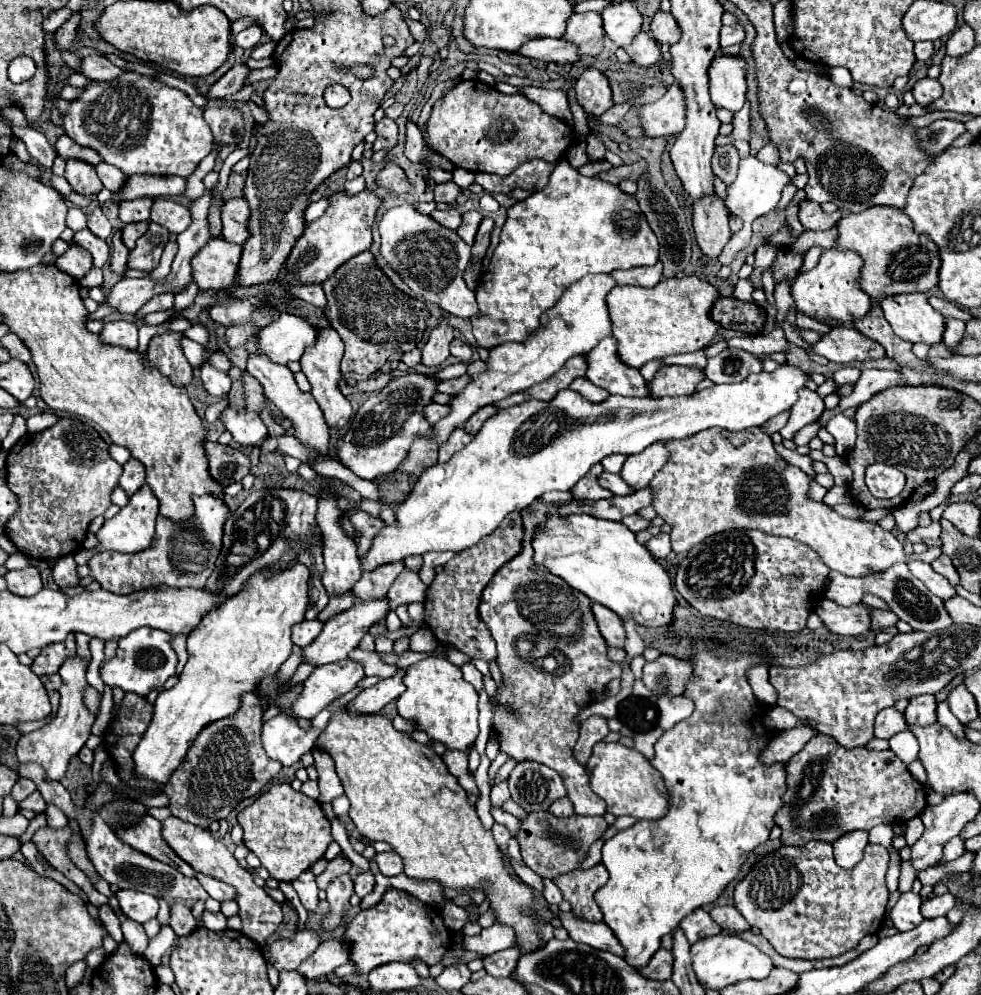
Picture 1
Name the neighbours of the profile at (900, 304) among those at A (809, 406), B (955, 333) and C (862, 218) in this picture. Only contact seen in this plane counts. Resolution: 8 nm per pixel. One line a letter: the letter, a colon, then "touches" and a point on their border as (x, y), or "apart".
A: apart
B: touches (944, 329)
C: touches (901, 293)

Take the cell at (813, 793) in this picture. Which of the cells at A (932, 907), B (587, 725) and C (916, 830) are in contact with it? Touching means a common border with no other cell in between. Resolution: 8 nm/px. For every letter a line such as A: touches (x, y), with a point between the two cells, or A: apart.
A: apart
B: apart
C: touches (912, 817)

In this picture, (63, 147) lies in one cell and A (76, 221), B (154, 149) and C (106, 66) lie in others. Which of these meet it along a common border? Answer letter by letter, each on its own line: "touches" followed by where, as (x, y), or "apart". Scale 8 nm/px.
A: apart
B: touches (84, 145)
C: apart

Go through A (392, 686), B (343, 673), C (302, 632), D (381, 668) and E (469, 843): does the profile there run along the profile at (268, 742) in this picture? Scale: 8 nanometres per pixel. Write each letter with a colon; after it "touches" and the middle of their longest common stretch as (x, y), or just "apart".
A: touches (365, 689)
B: touches (339, 697)
C: apart
D: touches (373, 675)
E: touches (328, 722)

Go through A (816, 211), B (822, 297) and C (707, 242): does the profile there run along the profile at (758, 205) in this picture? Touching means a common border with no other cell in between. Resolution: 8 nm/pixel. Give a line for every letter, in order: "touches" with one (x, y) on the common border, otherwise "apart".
A: apart
B: apart
C: touches (726, 209)

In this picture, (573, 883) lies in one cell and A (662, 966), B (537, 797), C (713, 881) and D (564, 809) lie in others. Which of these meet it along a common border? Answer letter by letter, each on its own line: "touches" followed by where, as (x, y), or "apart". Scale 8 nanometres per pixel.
A: apart
B: apart
C: touches (598, 889)
D: apart

